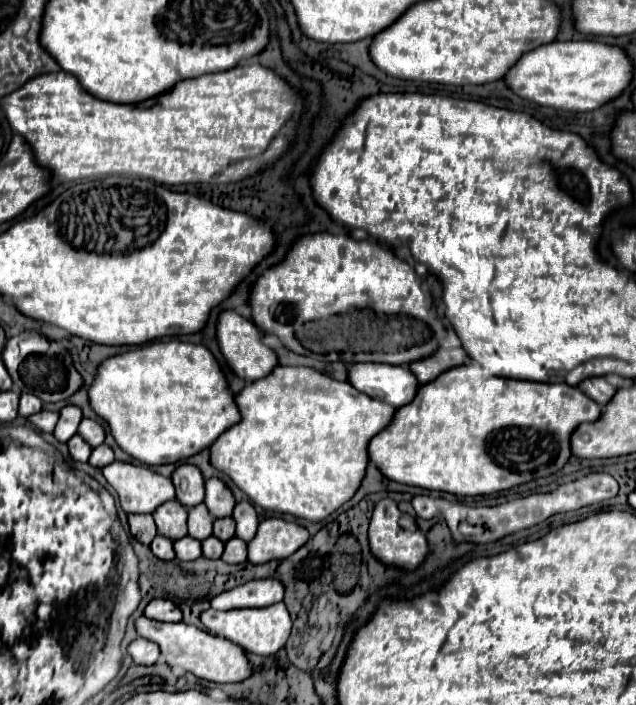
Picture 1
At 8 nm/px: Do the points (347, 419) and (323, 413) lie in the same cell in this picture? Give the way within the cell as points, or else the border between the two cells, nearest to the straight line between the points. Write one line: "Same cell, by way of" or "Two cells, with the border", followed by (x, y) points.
Same cell, by way of (333, 417)

